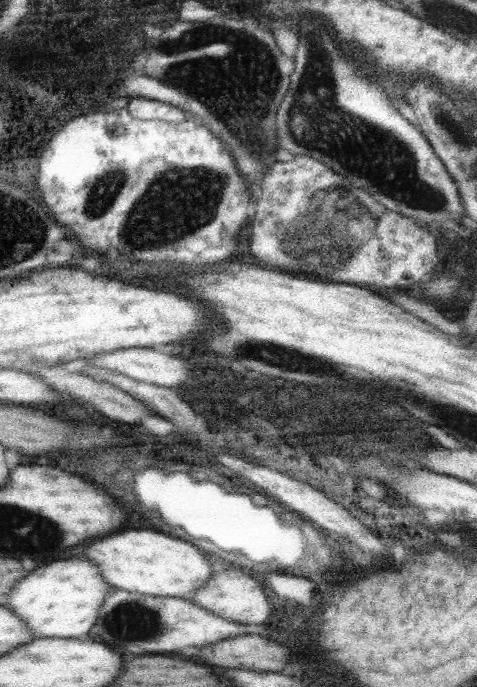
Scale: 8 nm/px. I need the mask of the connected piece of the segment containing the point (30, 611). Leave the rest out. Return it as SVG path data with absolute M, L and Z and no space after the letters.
M70 558L68 560L58 560L54 564L48 564L36 572L32 572L30 576L18 582L14 587L14 591L10 593L10 599L6 602L14 612L18 612L24 622L28 622L28 626L32 628L32 632L36 632L36 636L40 638L82 638L86 634L90 634L90 630L96 630L96 626L101 622L104 605L108 600L108 595L112 593L115 587L103 576L102 568L98 562L90 560L90 558Z

